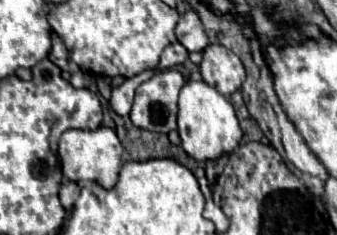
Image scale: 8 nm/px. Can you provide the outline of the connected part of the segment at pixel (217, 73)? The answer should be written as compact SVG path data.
M208 45L202 51L200 73L204 83L214 87L224 97L238 91L246 77L240 59L222 45Z

